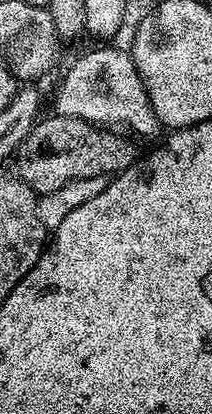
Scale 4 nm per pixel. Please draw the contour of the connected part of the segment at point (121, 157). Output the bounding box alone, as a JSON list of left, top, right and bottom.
[16,114,140,194]

